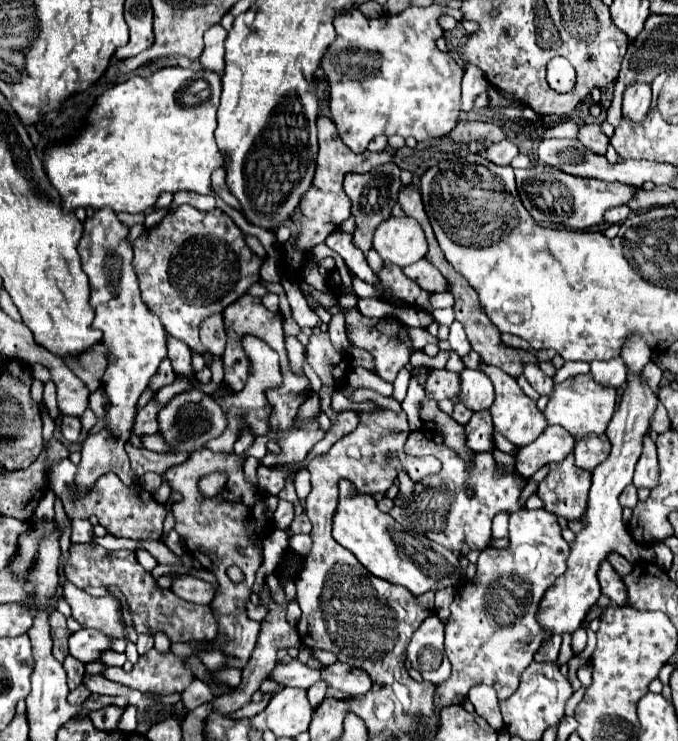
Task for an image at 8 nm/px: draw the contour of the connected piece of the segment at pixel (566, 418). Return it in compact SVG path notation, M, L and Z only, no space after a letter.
M576 375L554 387L550 401L544 409L544 415L550 425L562 425L574 435L576 441L580 441L588 433L604 435L614 411L616 411L616 391L614 389L594 383L590 375Z

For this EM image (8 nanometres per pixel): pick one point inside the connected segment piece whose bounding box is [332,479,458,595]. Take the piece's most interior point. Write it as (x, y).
(388, 551)

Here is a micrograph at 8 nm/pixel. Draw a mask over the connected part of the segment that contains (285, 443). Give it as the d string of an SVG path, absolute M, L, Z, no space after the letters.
M316 419L302 427L300 431L292 431L290 435L282 437L278 441L278 445L282 447L282 455L266 455L262 459L262 465L284 465L284 463L296 463L296 461L302 461L308 451L324 437L324 431L320 429L320 425L316 423Z

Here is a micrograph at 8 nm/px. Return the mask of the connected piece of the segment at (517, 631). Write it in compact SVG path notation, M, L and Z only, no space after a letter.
M520 509L510 515L510 545L508 549L484 549L478 559L478 571L474 579L468 579L464 589L456 593L454 603L450 605L450 619L446 623L446 653L452 661L452 675L448 681L440 683L438 687L438 701L442 707L448 703L458 703L460 697L468 693L468 689L476 683L492 685L498 693L498 699L510 697L518 689L518 681L522 671L532 663L534 653L538 651L540 643L546 639L542 629L538 629L534 621L534 613L538 601L542 599L544 591L566 571L566 559L570 555L570 547L562 537L562 527L558 517L550 511L536 509Z

